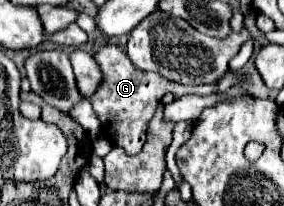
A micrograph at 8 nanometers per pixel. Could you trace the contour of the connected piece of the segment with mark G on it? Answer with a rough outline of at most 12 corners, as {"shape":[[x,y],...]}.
{"shape":[[117,45],[95,55],[103,83],[91,97],[115,145],[136,155],[159,99],[185,87],[145,73]]}

